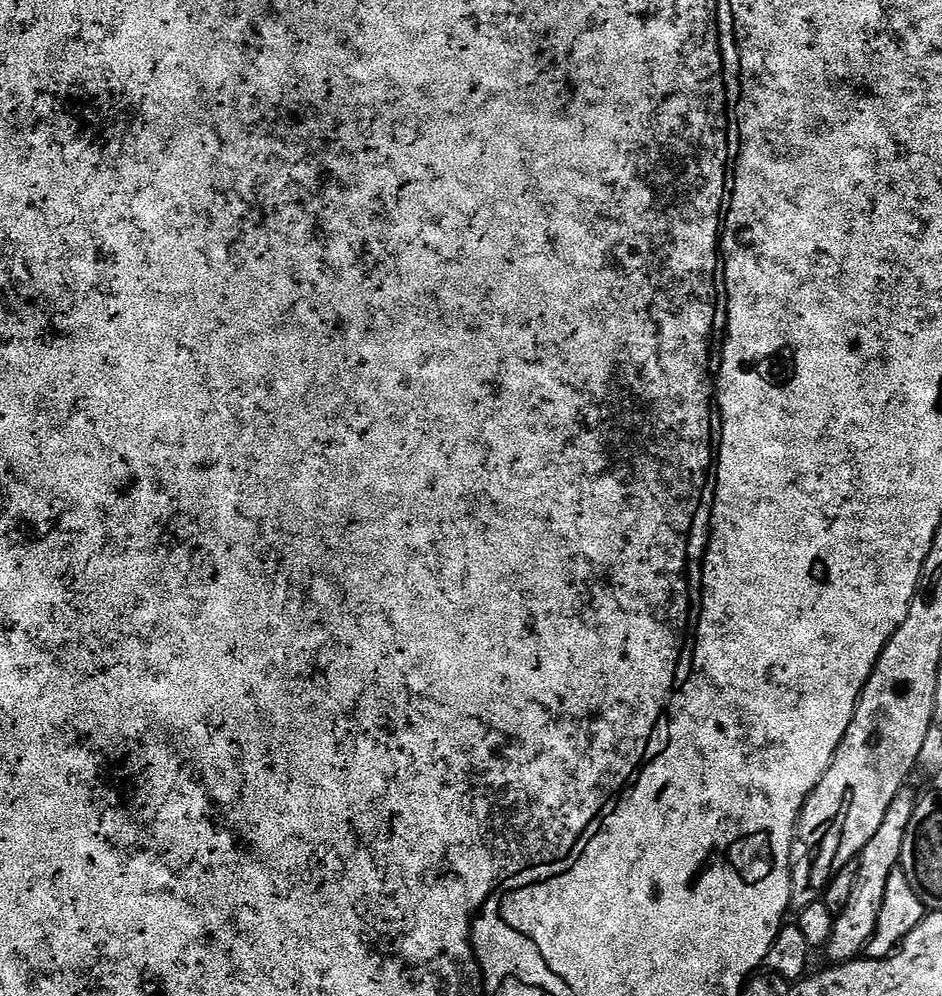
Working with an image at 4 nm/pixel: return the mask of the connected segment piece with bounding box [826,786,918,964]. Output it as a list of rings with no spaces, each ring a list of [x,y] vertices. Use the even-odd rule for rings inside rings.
[[[905,786],[890,802],[890,810],[886,810],[886,818],[882,818],[882,826],[870,842],[861,850],[856,868],[856,881],[847,889],[850,902],[839,909],[834,922],[834,930],[830,934],[830,942],[826,955],[832,964],[846,964],[855,960],[867,949],[872,941],[874,930],[878,926],[878,914],[882,914],[882,898],[886,898],[886,882],[890,874],[900,867],[902,858],[902,842],[906,842],[906,826],[910,826],[910,818],[916,809],[917,793],[911,792],[911,787]],[[860,864],[860,865],[859,865]]]

